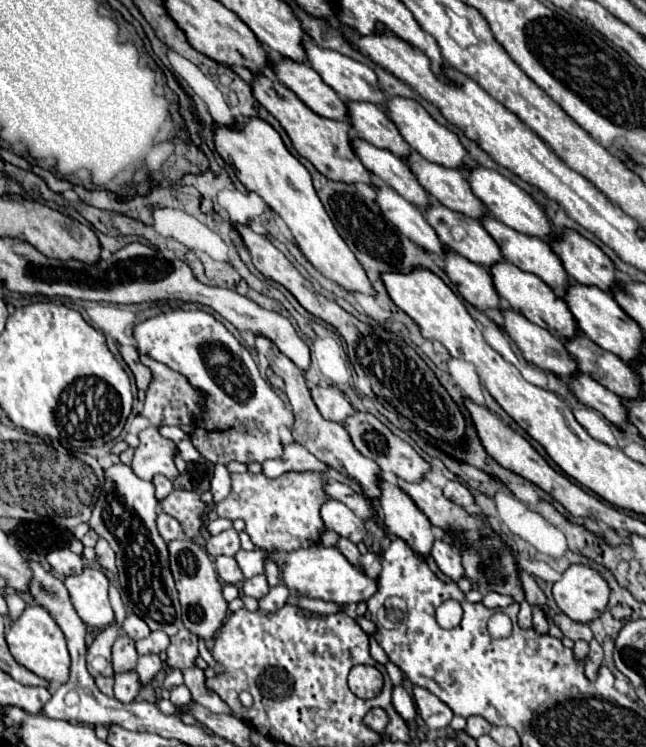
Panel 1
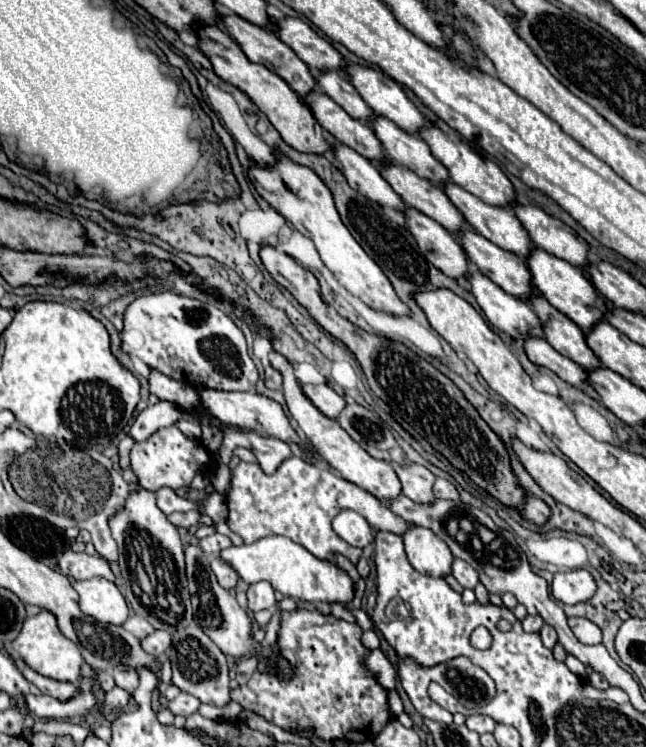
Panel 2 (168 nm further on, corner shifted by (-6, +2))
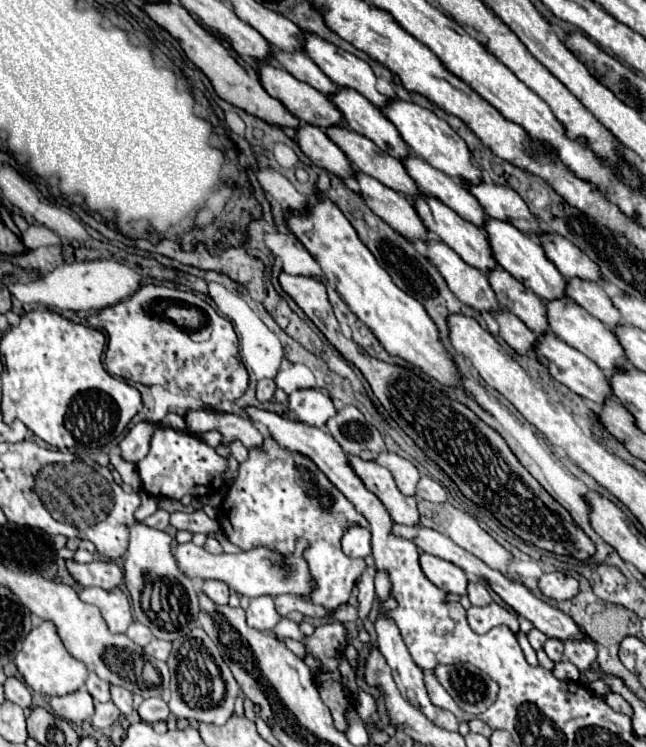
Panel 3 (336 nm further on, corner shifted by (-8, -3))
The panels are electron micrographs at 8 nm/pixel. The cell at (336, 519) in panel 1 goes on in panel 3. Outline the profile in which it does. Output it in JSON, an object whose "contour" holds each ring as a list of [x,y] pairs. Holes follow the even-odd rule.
{"contour":[[[350,527],[342,537],[342,551],[348,557],[368,557],[370,551],[370,531],[364,527]]]}

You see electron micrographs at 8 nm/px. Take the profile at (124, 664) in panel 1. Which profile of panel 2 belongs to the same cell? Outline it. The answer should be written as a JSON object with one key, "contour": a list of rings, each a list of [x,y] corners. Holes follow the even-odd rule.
{"contour":[[[120,664],[114,668],[114,682],[116,682],[116,686],[120,686],[122,690],[132,694],[138,686],[138,672]]]}

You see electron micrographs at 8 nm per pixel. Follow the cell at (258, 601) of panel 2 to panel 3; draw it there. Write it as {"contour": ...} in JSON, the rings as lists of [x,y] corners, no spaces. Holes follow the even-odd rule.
{"contour":[[[270,595],[254,597],[250,601],[250,607],[246,609],[246,619],[248,619],[248,625],[258,631],[272,629],[280,621],[280,615],[276,613],[276,607],[274,607],[274,597]]]}

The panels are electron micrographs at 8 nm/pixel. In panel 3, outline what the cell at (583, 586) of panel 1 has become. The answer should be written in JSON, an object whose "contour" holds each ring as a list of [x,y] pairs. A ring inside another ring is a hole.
{"contour":[[[556,571],[556,573],[546,573],[540,577],[540,589],[550,599],[566,601],[566,599],[572,599],[578,595],[580,583],[572,575]]]}

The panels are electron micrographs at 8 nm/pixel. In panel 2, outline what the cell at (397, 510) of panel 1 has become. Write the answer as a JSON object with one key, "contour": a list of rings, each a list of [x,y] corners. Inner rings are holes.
{"contour":[[[414,526],[402,538],[408,560],[418,572],[436,578],[444,578],[450,574],[454,556],[450,554],[446,542],[442,542],[432,530]]]}

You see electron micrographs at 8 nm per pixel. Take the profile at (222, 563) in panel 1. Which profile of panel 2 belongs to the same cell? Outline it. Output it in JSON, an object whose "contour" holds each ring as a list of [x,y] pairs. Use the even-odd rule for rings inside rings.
{"contour":[[[212,558],[212,562],[210,562],[210,570],[216,574],[216,580],[218,580],[218,584],[220,584],[222,588],[232,590],[232,588],[236,586],[236,582],[238,582],[238,574],[236,574],[228,564],[224,564],[222,560]]]}

